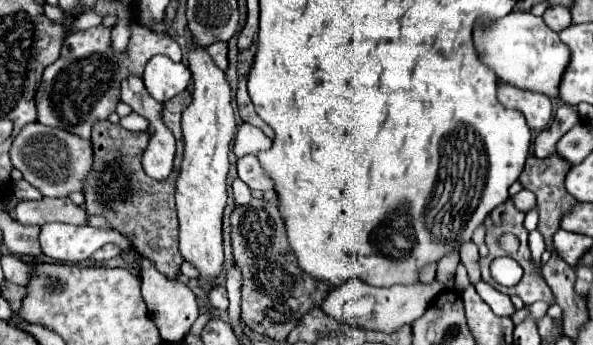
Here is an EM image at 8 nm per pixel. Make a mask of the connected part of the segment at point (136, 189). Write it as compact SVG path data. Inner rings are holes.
M180 92L172 100L164 104L162 120L168 124L172 134L176 136L176 158L174 170L166 180L150 180L142 170L142 154L148 146L148 136L136 136L136 132L122 130L118 124L108 120L100 120L92 128L92 144L94 144L94 168L86 178L84 196L86 196L86 212L104 216L114 230L126 236L138 252L142 252L150 262L172 280L178 278L182 254L178 250L178 218L174 208L174 180L178 176L178 164L182 162L182 134L180 134L180 114L192 102L190 92Z

